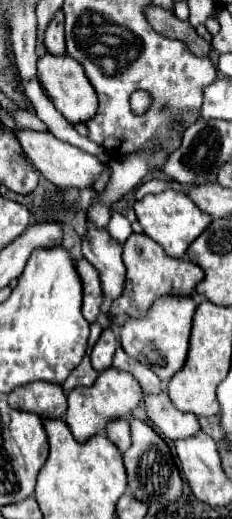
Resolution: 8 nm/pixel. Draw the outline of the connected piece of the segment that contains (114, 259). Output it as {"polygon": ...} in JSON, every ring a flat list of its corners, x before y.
{"polygon":[[88,222,88,232,82,242,82,254,98,270,104,298,116,300,122,294,126,280,122,246,116,244,106,230,96,230]]}

